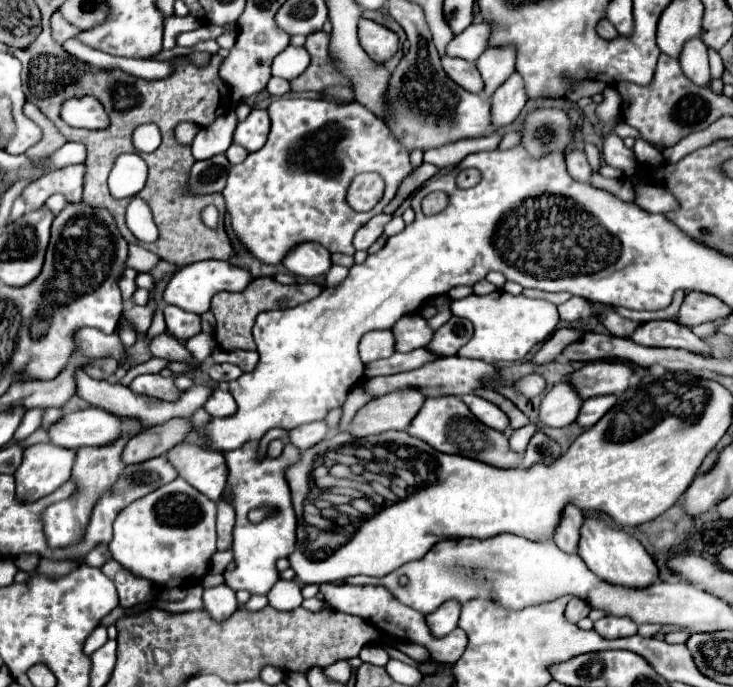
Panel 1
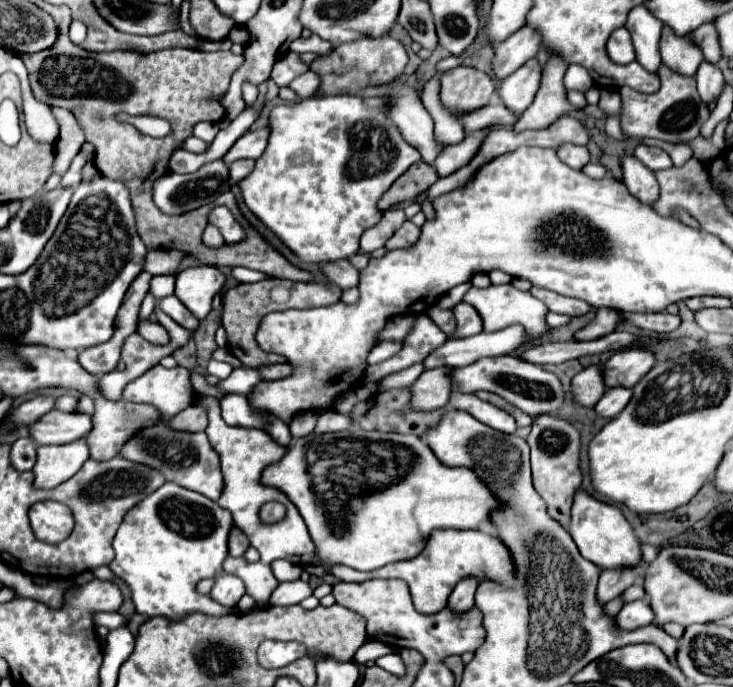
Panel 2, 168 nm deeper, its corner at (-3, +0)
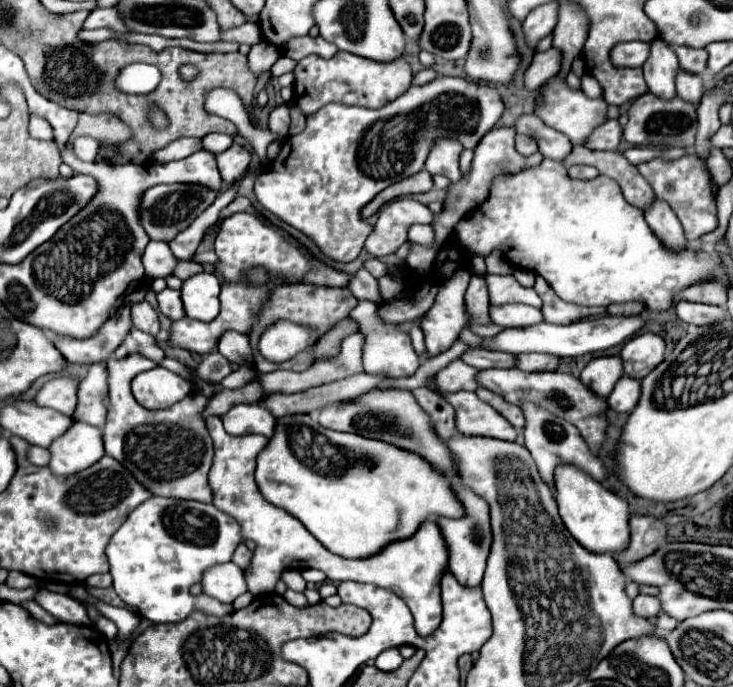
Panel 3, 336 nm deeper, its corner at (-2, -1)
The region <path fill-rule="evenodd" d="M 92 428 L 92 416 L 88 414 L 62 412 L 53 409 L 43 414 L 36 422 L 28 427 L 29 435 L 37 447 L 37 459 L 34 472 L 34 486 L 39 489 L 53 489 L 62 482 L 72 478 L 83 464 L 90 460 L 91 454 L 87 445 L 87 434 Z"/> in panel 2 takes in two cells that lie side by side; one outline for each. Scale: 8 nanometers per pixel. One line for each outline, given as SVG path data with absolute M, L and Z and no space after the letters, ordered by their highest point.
M53 409L28 427L38 446L69 444L84 438L92 428L92 416Z
M87 437L69 444L37 447L34 472L34 486L39 489L53 489L72 478L91 454Z

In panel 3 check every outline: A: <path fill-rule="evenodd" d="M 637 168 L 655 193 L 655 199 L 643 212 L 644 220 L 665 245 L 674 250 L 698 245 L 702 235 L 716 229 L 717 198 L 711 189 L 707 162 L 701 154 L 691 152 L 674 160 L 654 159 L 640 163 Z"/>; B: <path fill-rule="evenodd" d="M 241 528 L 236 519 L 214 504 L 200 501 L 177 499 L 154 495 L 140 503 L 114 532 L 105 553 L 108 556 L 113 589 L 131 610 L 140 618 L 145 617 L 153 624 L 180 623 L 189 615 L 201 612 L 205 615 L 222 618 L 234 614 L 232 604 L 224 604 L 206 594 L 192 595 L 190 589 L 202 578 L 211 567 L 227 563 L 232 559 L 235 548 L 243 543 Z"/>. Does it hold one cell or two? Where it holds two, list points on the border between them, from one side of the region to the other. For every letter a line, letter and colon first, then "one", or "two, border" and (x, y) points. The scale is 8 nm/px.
A: two, border (655, 197), (661, 198), (669, 206), (681, 225), (685, 239), (690, 244)
B: one

